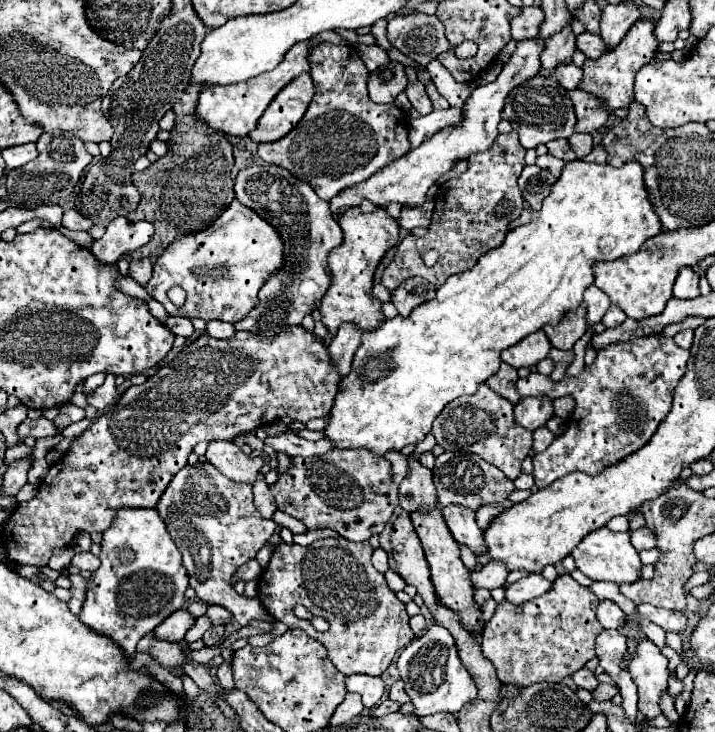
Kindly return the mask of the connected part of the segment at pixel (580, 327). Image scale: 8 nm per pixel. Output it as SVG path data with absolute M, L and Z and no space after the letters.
M581 303L575 311L567 311L567 315L563 315L563 319L557 325L545 325L543 327L543 331L549 337L553 347L569 351L575 345L575 341L587 331L583 311L585 311L585 307Z

